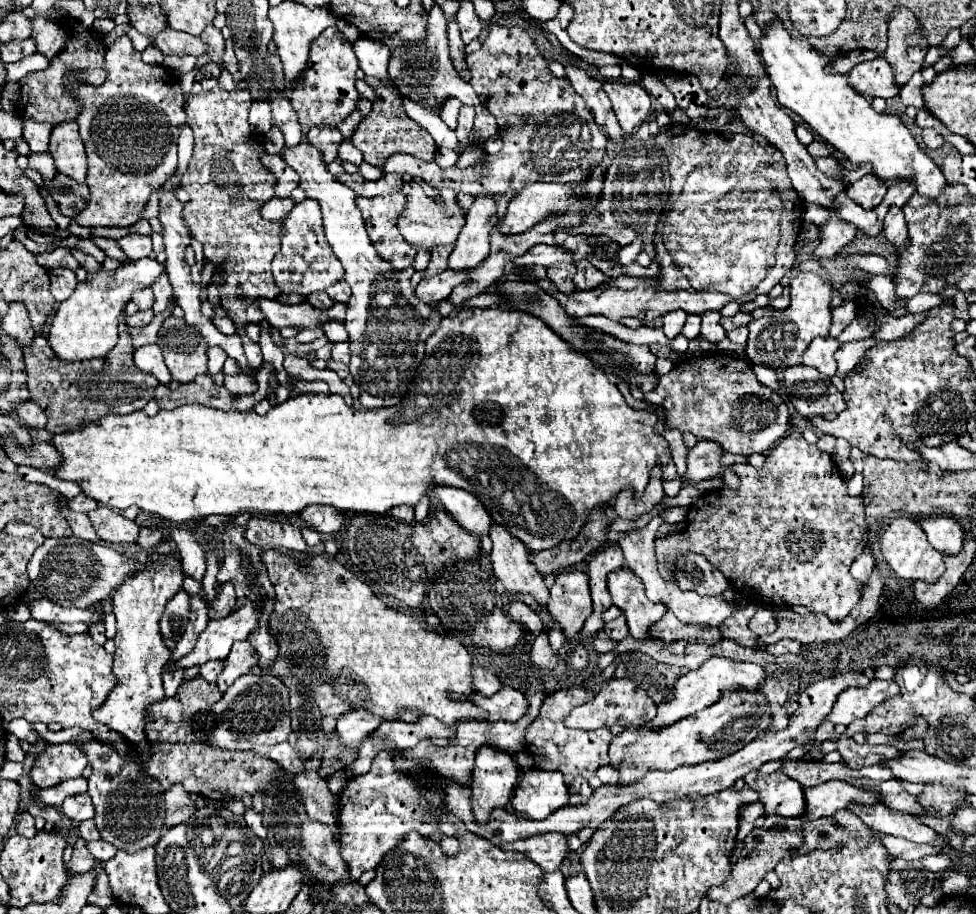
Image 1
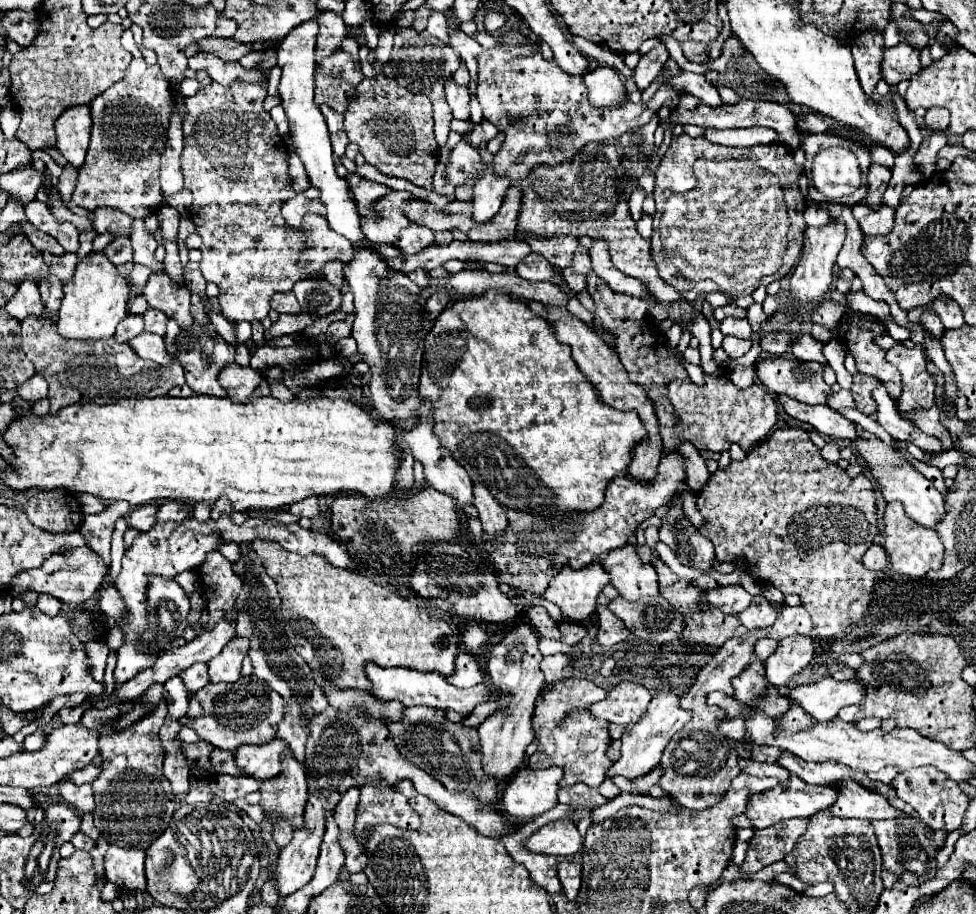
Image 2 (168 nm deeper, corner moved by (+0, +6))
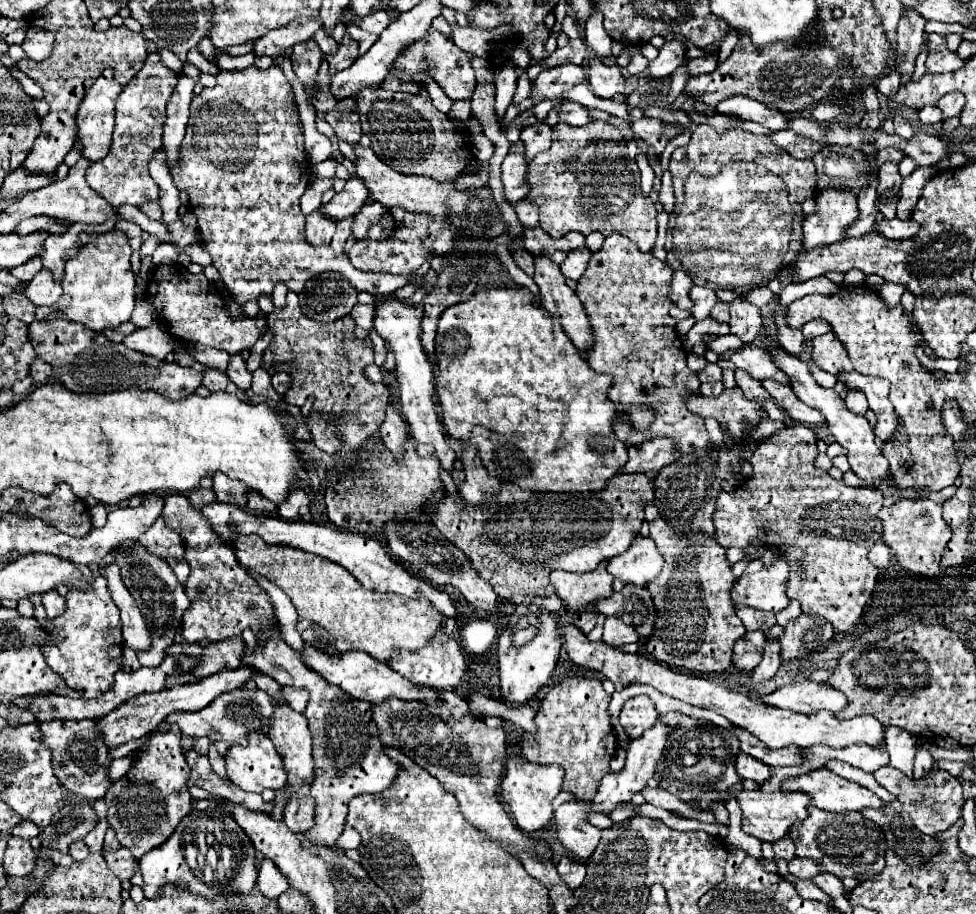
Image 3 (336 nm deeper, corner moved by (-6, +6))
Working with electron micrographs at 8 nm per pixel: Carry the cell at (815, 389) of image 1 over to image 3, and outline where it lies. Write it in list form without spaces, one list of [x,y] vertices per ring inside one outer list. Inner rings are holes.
[[[744,344],[736,352],[724,352],[724,354],[720,354],[720,358],[734,362],[736,368],[746,370],[756,380],[772,378],[782,384],[788,384],[788,376],[772,362],[770,354],[764,348],[758,348],[754,344]]]

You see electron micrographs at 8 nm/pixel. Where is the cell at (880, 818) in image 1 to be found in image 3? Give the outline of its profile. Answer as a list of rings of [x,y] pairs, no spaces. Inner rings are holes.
[[[828,768],[786,778],[780,784],[780,790],[802,790],[812,798],[812,806],[826,812],[860,812],[862,808],[884,808],[884,802],[874,792],[830,772]]]

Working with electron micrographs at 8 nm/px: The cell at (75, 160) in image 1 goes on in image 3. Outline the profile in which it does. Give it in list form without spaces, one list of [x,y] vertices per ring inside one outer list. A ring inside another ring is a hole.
[[[110,68],[110,70],[102,72],[102,76],[94,82],[94,86],[84,96],[84,102],[80,104],[76,124],[78,124],[78,136],[80,136],[82,144],[84,144],[82,156],[88,158],[88,160],[92,160],[92,162],[98,162],[110,150],[112,130],[114,130],[114,106],[116,106],[116,98],[120,96],[122,90],[124,90],[124,86],[120,86],[114,80],[114,70]]]

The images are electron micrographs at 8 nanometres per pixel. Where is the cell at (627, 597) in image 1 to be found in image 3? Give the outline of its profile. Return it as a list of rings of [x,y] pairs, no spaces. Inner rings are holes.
[[[636,536],[632,546],[608,560],[608,572],[612,576],[622,578],[626,584],[634,582],[638,586],[646,586],[648,580],[656,578],[662,570],[662,556],[650,536]]]

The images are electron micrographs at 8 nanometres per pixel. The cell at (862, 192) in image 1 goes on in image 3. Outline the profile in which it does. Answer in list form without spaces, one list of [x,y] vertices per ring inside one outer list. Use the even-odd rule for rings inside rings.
[[[886,162],[878,170],[878,200],[876,206],[884,218],[894,218],[896,216],[896,204],[900,200],[900,186],[902,186],[902,176],[898,172],[898,164]]]

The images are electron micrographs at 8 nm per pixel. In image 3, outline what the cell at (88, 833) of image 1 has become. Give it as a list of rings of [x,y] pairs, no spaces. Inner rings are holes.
[[[98,800],[94,802],[94,810],[96,810],[96,814],[98,814],[98,818],[100,818],[100,822],[98,822],[98,826],[90,832],[90,834],[86,834],[86,838],[84,838],[84,844],[88,846],[88,850],[90,852],[100,852],[102,850],[102,844],[104,844],[104,832],[106,832],[106,828],[108,828],[108,824],[106,824],[106,814],[104,814],[104,810],[100,810],[102,806],[98,804]]]

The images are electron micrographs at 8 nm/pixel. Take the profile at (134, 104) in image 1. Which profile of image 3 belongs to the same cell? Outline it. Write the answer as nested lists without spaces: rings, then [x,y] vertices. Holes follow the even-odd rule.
[[[152,52],[146,58],[138,78],[130,82],[116,102],[116,128],[112,136],[112,148],[108,156],[94,162],[86,170],[86,180],[108,204],[132,204],[142,206],[144,202],[158,200],[158,184],[148,174],[148,162],[162,146],[162,128],[166,122],[166,102],[176,88],[178,74],[162,64],[160,54]]]

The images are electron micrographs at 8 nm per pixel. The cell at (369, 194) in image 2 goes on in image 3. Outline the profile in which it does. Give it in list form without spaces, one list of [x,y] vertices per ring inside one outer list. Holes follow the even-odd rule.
[[[350,178],[344,186],[342,192],[338,192],[328,204],[322,204],[320,210],[324,210],[324,214],[328,214],[328,218],[348,218],[354,216],[366,202],[368,198],[368,190],[364,186],[364,182],[360,178]]]

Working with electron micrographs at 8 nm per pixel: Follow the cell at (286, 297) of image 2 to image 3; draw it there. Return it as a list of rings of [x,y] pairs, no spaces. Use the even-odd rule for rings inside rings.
[[[290,292],[286,298],[286,304],[282,308],[274,308],[268,314],[268,328],[274,332],[274,338],[270,346],[264,350],[262,356],[262,368],[270,374],[274,372],[288,372],[292,376],[292,390],[284,394],[284,400],[292,406],[302,406],[308,398],[312,400],[312,418],[316,418],[316,424],[308,424],[312,432],[312,442],[328,452],[336,454],[340,450],[338,446],[338,434],[346,434],[348,444],[346,448],[358,448],[362,442],[366,442],[379,431],[381,423],[385,419],[386,406],[389,403],[390,392],[384,384],[374,384],[364,376],[364,368],[374,362],[374,352],[368,340],[360,340],[354,334],[348,334],[342,330],[344,322],[312,322],[308,320],[300,308],[296,306],[296,300]],[[322,414],[330,416],[342,416],[342,428],[330,426]]]

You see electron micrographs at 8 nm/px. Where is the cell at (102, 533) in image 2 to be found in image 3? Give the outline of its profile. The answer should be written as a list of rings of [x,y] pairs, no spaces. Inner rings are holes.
[[[112,563],[100,569],[99,573],[108,580],[110,596],[112,596],[112,600],[114,600],[114,602],[118,604],[118,608],[120,608],[124,646],[128,646],[130,650],[148,650],[150,640],[152,640],[150,634],[148,634],[148,626],[146,626],[144,616],[140,614],[136,602],[132,600],[130,592],[128,592],[126,586],[122,584],[118,565]]]

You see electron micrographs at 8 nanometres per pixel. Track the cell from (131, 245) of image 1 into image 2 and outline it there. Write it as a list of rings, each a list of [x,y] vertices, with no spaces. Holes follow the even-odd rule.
[[[98,208],[98,210],[94,210],[92,222],[94,222],[98,234],[130,236],[134,218],[130,218],[128,214],[122,214],[120,210],[114,210],[114,208]]]

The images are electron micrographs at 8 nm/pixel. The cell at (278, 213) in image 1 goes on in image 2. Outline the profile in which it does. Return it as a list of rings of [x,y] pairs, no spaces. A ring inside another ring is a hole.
[[[302,192],[296,194],[296,198],[290,198],[290,202],[284,202],[282,204],[282,216],[288,220],[290,226],[294,228],[300,228],[302,224],[302,216],[306,212],[316,212],[316,214],[322,214],[326,216],[326,208],[322,206],[320,200],[310,200],[306,198]]]

